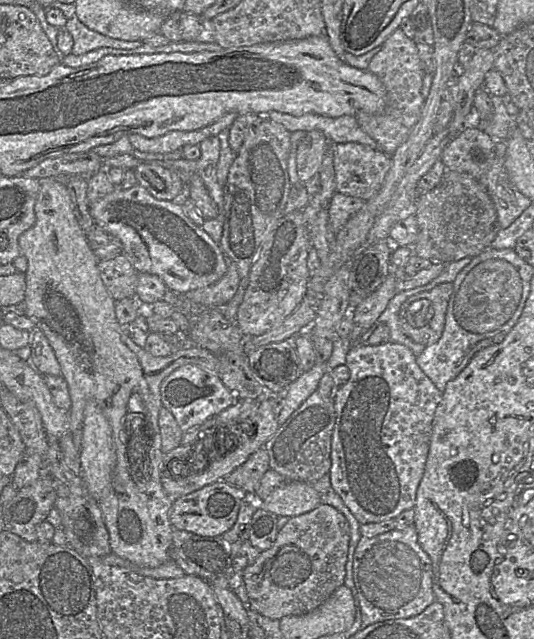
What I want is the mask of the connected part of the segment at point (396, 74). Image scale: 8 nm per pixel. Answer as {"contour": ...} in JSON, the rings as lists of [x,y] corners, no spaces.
{"contour":[[[400,28],[396,29],[381,45],[381,49],[373,56],[368,70],[375,74],[385,87],[385,107],[378,114],[371,115],[362,112],[358,113],[355,117],[360,127],[377,142],[381,151],[391,157],[395,150],[407,140],[412,128],[420,119],[421,110],[425,103],[425,98],[421,95],[421,88],[426,72],[418,55],[417,43],[407,37]]]}

